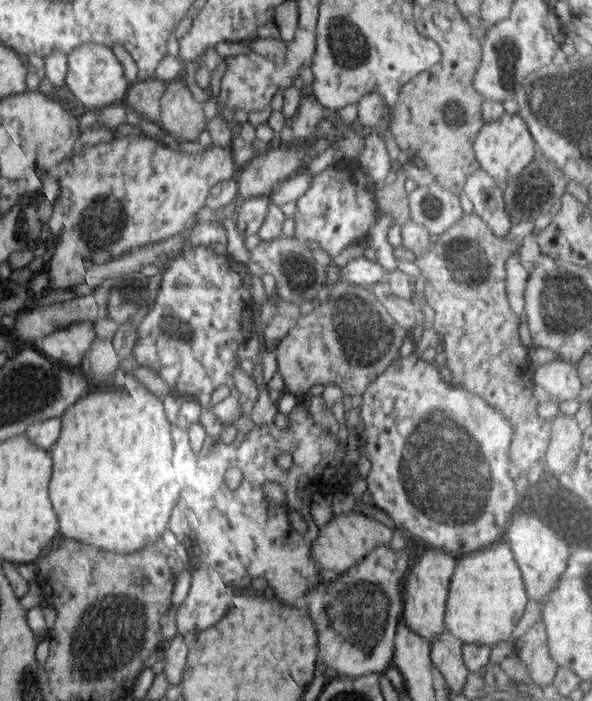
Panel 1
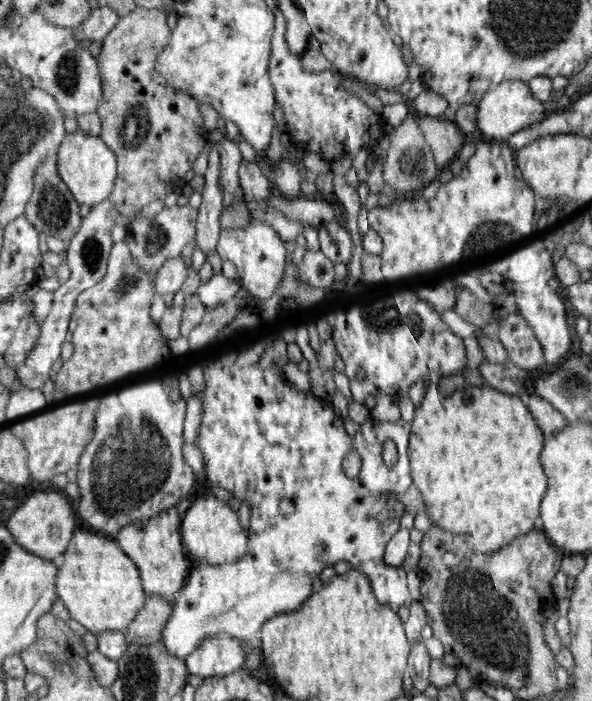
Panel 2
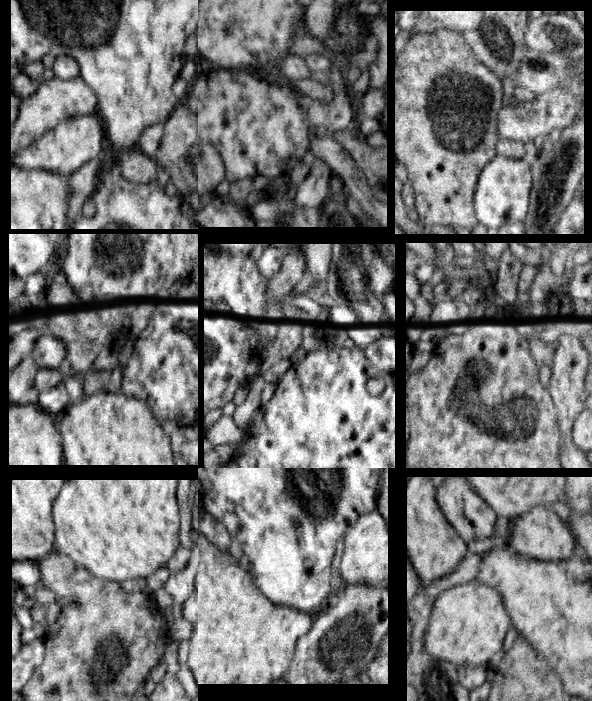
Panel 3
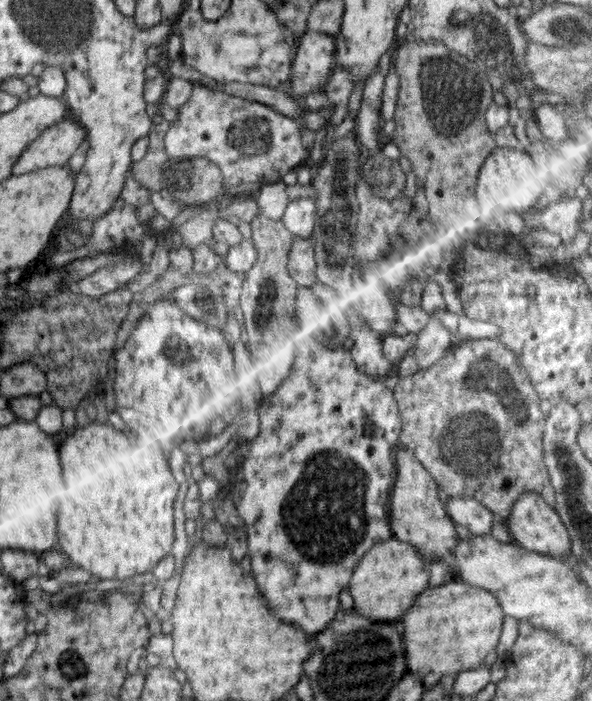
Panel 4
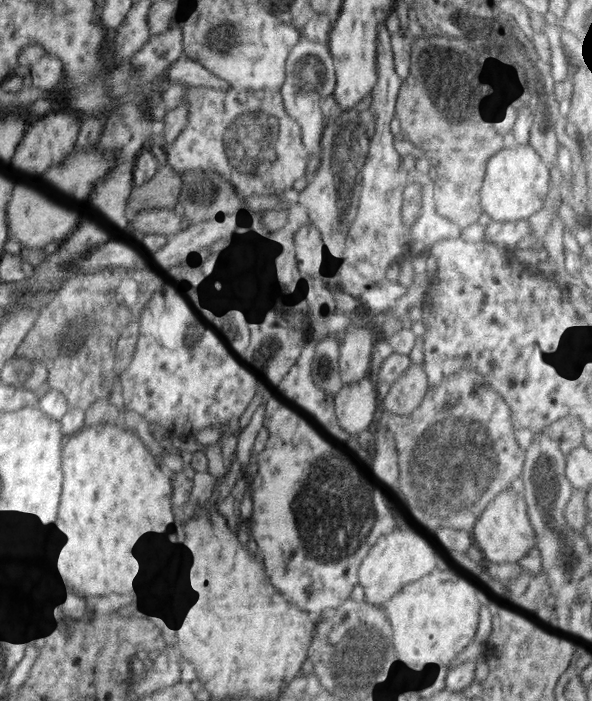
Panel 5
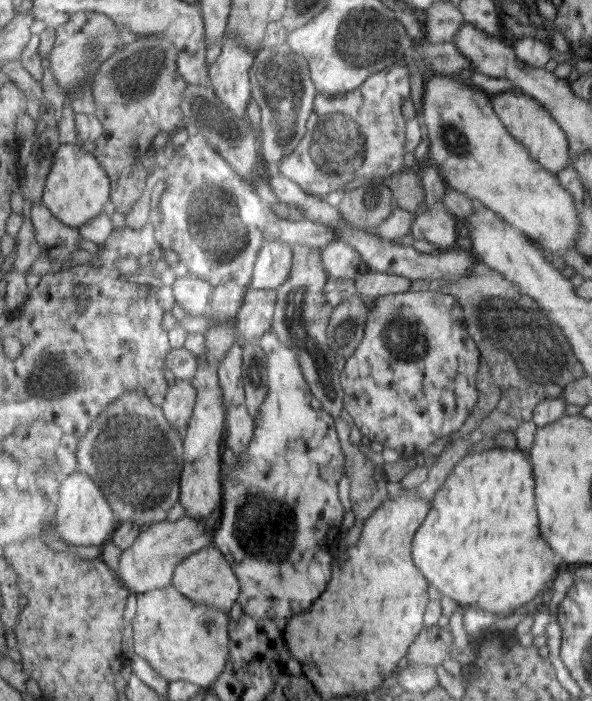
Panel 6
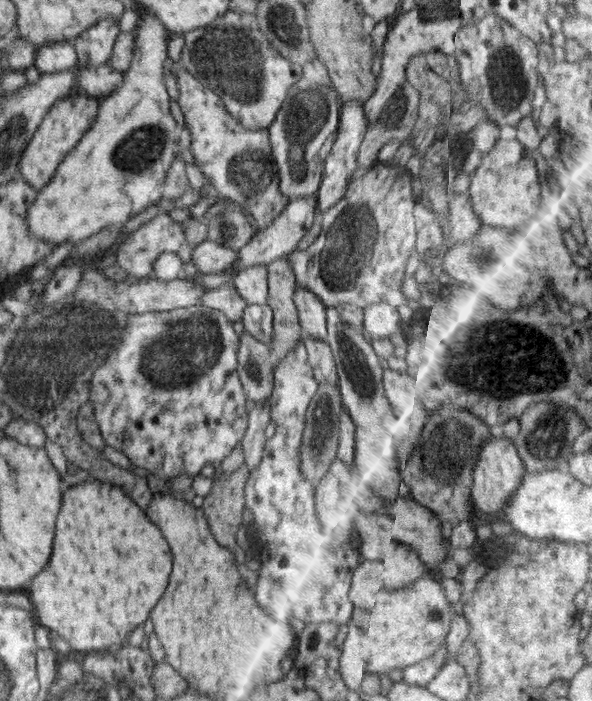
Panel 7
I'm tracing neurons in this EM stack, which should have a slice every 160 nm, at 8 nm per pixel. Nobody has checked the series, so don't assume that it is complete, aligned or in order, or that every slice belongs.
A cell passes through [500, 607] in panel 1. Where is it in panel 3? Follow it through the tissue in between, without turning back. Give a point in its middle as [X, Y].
[468, 623]

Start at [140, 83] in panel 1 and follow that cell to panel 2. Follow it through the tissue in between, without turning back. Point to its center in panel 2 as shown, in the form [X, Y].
[444, 140]

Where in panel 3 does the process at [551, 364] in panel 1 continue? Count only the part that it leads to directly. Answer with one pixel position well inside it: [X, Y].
[588, 431]

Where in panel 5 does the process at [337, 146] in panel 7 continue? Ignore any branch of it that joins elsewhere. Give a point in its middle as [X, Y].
[368, 1]

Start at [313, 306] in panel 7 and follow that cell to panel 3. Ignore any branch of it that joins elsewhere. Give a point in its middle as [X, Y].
[313, 193]

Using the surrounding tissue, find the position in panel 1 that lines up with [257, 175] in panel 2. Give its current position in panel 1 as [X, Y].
[333, 157]

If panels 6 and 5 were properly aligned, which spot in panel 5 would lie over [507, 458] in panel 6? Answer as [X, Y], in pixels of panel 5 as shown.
[90, 450]

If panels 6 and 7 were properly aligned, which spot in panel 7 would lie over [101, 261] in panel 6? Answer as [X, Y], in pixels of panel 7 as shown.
[475, 258]

